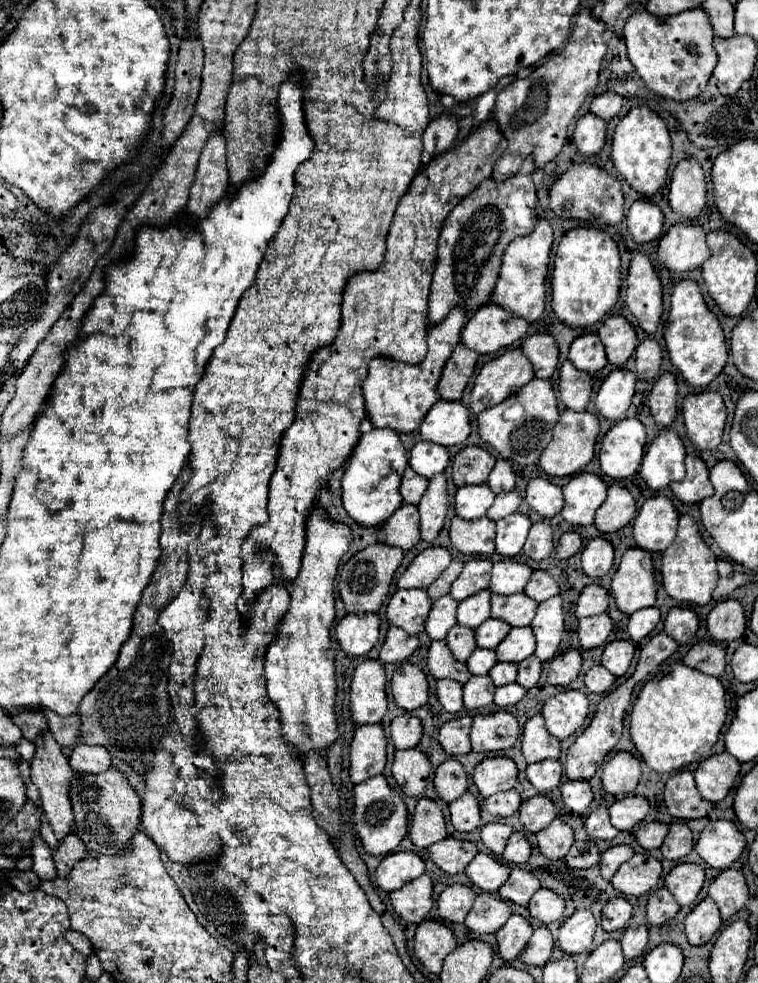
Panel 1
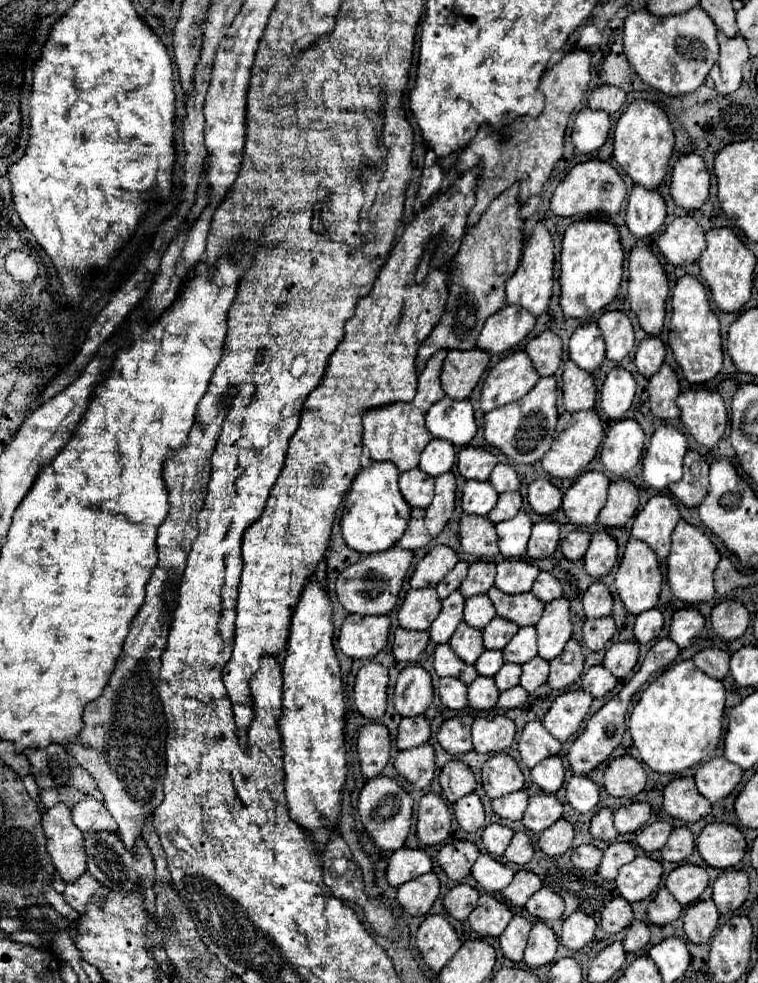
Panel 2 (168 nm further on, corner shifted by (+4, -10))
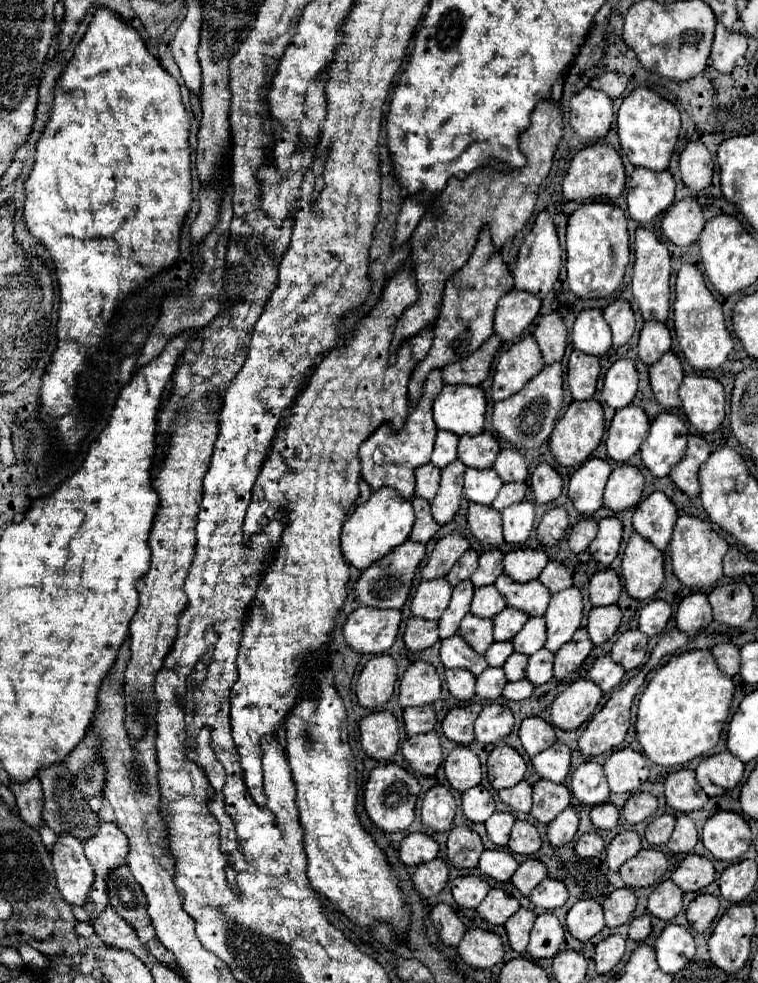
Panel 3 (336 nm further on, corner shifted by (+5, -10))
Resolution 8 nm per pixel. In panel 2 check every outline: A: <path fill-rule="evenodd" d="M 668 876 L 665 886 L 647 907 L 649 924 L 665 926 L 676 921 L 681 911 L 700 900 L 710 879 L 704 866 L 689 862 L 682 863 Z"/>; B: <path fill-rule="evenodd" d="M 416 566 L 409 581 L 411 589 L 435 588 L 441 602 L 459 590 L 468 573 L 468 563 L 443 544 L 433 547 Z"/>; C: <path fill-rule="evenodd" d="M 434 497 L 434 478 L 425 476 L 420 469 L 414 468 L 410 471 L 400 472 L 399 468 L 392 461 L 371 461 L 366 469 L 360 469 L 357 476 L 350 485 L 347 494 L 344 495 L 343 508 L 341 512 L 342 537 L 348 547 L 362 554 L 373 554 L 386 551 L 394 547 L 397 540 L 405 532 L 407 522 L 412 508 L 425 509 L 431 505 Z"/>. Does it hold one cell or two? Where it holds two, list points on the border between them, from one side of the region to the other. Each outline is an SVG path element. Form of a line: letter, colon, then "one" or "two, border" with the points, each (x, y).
A: two, border (665, 885), (665, 888), (683, 909)
B: two, border (458, 559), (452, 568), (433, 587)
C: two, border (400, 472), (397, 480), (400, 495), (412, 507)

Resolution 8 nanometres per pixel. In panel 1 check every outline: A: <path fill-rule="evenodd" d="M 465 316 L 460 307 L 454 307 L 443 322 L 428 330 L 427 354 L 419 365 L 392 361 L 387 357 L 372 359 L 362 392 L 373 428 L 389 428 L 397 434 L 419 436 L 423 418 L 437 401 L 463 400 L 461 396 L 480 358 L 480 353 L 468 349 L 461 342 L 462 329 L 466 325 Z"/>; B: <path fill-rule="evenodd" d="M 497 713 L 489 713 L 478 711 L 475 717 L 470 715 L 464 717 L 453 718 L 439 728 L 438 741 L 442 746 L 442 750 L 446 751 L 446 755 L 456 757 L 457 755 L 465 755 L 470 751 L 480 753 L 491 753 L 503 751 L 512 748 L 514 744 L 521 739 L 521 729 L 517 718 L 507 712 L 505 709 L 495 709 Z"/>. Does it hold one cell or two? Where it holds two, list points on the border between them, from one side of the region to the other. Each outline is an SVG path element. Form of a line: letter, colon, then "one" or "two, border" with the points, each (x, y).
A: two, border (460, 342), (454, 347), (444, 363), (437, 383), (438, 393), (442, 398)
B: two, border (473, 718), (469, 732), (472, 750)

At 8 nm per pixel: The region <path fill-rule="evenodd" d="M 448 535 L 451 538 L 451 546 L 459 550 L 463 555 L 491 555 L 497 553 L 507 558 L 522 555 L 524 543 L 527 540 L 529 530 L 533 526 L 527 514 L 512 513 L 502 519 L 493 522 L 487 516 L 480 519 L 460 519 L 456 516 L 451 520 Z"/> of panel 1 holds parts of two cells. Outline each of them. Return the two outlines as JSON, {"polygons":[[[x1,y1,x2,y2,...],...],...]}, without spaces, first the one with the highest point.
{"polygons":[[[512,513,496,521,496,553,507,558,522,555,524,543,533,526,527,514]],[[456,516,450,524,450,544,463,555,491,555,496,552,496,522,492,519,484,516,466,520]]]}

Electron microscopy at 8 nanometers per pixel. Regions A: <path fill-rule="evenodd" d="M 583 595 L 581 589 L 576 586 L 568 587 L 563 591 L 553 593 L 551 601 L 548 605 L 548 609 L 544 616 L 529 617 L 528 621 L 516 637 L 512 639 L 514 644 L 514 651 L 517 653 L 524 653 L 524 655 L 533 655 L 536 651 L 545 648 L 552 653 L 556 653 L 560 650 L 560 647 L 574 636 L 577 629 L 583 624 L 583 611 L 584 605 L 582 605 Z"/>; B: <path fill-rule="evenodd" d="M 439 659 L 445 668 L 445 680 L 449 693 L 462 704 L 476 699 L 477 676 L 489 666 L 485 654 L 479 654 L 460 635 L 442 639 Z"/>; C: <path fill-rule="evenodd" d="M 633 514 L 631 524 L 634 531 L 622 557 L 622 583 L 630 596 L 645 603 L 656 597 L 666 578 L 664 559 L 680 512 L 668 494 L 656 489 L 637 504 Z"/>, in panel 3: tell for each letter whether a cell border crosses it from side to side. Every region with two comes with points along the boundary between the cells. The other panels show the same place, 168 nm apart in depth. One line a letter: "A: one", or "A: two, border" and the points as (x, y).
A: two, border (543, 616), (546, 625), (544, 647)
B: two, border (445, 669), (467, 668), (476, 676)
C: two, border (634, 530), (642, 534), (656, 547), (665, 551)

